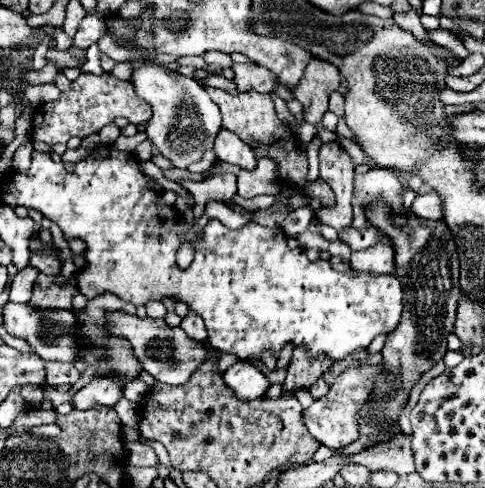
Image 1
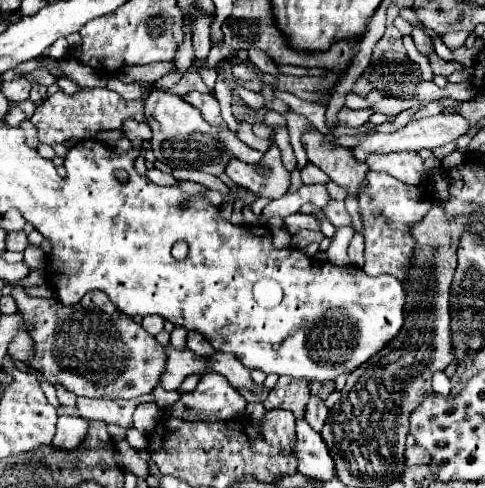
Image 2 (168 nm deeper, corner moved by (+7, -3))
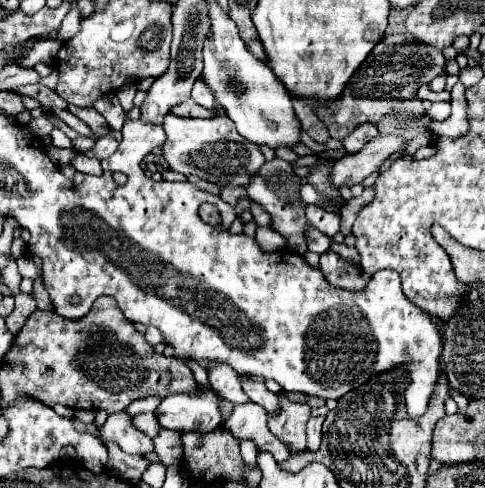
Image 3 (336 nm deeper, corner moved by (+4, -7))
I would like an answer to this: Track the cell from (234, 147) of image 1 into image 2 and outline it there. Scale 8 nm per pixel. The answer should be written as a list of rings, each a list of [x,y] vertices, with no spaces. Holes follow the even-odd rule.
[[[275,142],[263,154],[261,164],[251,166],[233,158],[225,166],[225,174],[235,184],[249,188],[251,192],[265,198],[281,198],[289,188],[289,172],[281,164],[281,152]]]

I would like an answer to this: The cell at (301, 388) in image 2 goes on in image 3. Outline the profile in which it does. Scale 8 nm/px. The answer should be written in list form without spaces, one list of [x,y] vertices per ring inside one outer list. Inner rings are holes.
[[[282,394],[278,398],[282,410],[278,416],[272,416],[268,420],[268,428],[278,440],[292,448],[292,454],[298,454],[306,450],[306,422],[310,418],[310,406],[290,402]]]

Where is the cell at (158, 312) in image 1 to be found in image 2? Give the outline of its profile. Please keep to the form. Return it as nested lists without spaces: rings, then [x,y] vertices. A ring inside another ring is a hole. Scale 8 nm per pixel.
[[[145,316],[143,322],[141,322],[141,326],[143,326],[149,334],[157,336],[157,334],[163,330],[163,320],[161,320],[161,316]]]

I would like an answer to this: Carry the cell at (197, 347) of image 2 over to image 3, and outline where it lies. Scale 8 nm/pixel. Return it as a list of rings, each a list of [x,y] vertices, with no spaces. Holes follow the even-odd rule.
[[[226,364],[212,366],[208,380],[210,380],[212,388],[220,396],[228,398],[230,402],[234,402],[234,404],[246,404],[248,402],[248,396],[244,394],[242,384],[240,384],[240,376],[236,376],[236,372],[232,372],[230,366],[226,366]]]

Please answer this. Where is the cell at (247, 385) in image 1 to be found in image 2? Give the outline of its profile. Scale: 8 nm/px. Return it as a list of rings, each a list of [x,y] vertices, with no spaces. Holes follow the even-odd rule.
[[[207,372],[193,392],[183,394],[173,406],[167,408],[171,416],[181,420],[231,420],[245,414],[245,396],[217,372]]]

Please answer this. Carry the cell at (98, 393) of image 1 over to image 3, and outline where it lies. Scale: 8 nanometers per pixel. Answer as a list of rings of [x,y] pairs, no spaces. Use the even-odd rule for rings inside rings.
[[[126,412],[110,414],[106,418],[106,422],[98,428],[98,436],[104,442],[110,442],[110,440],[118,442],[118,446],[128,454],[146,456],[146,454],[154,452],[152,440],[132,426],[132,418]]]

